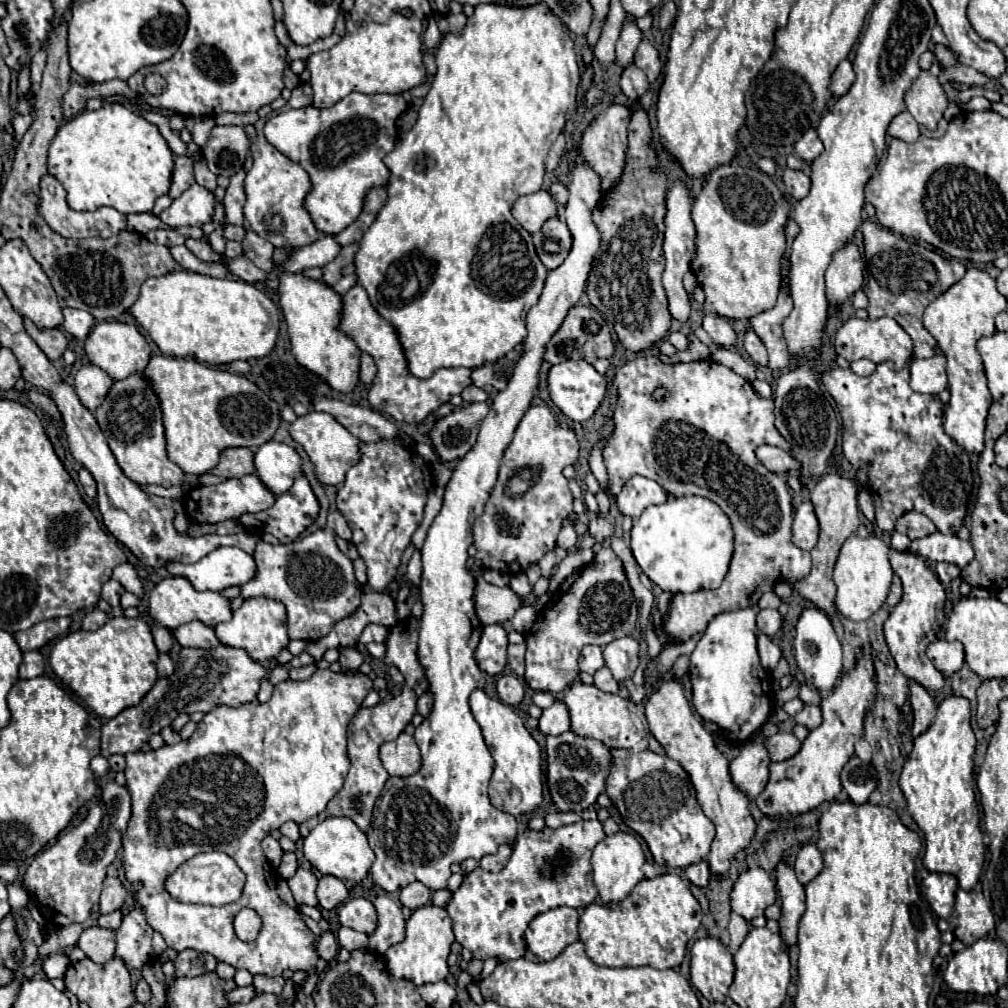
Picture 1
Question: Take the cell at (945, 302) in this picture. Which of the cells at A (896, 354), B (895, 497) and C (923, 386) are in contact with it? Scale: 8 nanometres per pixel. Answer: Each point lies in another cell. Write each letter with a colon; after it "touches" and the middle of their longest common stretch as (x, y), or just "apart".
A: apart
B: touches (949, 435)
C: touches (946, 367)

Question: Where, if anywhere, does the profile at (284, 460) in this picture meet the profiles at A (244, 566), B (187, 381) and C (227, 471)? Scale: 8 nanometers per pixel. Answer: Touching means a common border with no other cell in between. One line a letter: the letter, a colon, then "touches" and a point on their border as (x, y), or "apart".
A: apart
B: touches (262, 444)
C: touches (253, 461)

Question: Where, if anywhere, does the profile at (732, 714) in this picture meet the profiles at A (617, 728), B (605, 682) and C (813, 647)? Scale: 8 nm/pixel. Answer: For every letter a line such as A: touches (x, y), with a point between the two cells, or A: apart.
A: apart
B: apart
C: apart

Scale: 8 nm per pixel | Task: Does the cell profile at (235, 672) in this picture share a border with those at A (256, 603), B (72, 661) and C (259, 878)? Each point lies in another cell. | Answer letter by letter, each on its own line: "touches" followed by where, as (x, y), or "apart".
A: touches (245, 650)
B: touches (136, 704)
C: touches (229, 706)

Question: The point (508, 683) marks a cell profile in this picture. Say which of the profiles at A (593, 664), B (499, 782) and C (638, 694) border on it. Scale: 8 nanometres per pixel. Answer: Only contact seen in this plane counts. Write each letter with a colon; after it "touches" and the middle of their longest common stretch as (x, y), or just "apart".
A: apart
B: touches (505, 702)
C: apart

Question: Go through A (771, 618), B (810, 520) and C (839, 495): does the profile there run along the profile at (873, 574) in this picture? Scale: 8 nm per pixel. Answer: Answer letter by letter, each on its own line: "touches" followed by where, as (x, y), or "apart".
A: apart
B: apart
C: touches (832, 574)

